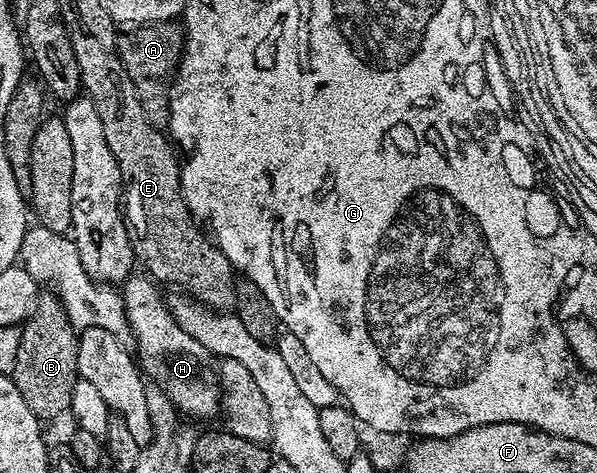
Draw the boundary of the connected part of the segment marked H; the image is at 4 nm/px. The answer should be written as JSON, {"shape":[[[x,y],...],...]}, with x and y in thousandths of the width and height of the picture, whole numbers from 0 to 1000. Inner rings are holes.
{"shape":[[[216,586],[204,605],[204,664],[221,687],[228,712],[224,748],[243,793],[248,791],[275,822],[275,833],[308,875],[322,884],[355,884],[370,873],[369,793],[358,772],[358,751],[325,710],[305,702],[280,641],[261,617],[263,598],[253,586]]]}

